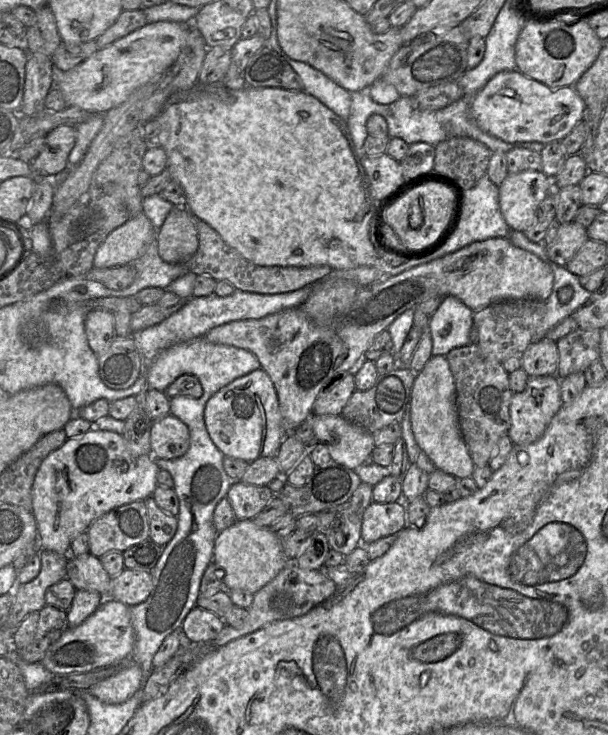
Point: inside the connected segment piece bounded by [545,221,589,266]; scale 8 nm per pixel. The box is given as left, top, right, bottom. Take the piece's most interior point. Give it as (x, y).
(570, 238)

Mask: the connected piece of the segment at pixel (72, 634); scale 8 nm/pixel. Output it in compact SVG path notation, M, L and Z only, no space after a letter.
M105 597L91 616L79 626L68 628L48 648L40 663L55 675L89 672L113 663L127 663L131 658L134 644L135 632L130 608L112 597Z

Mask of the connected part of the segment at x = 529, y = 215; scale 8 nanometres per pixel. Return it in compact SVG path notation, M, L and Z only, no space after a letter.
M522 171L508 174L499 188L499 206L502 216L511 230L525 232L534 221L541 202L554 191L552 179L542 171Z

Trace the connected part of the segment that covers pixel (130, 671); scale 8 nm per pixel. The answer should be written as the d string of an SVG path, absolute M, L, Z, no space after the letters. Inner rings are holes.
M139 664L126 665L113 676L91 686L88 692L107 704L120 704L142 688L143 672Z

